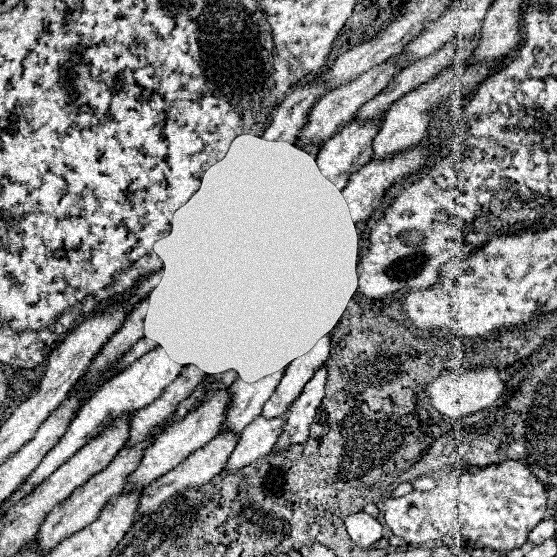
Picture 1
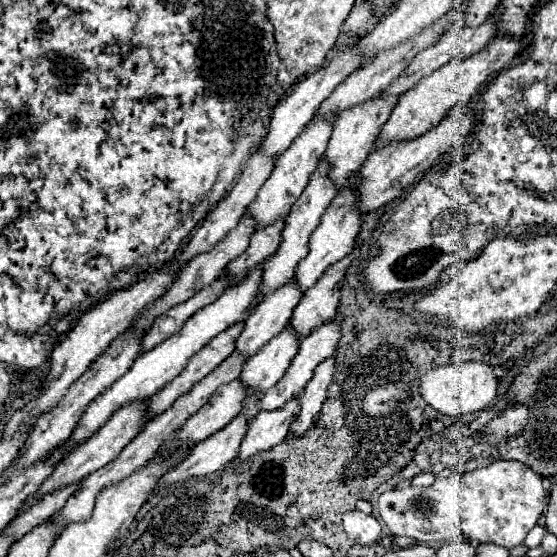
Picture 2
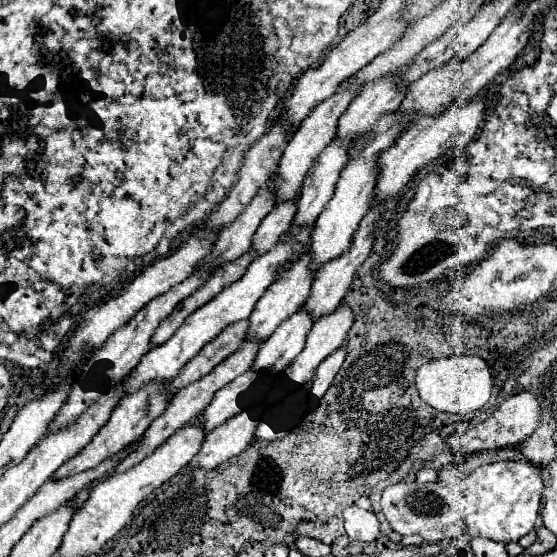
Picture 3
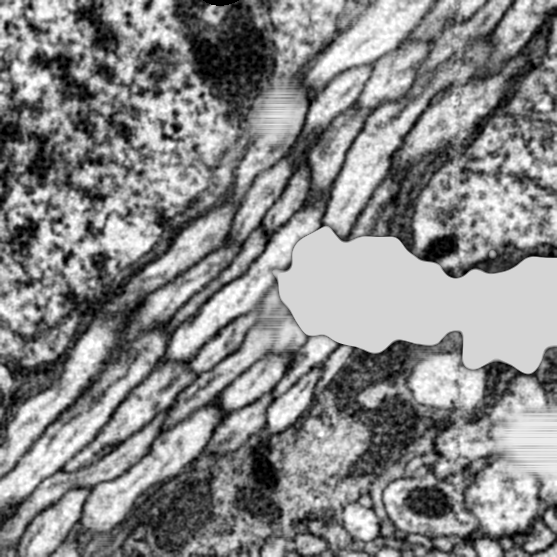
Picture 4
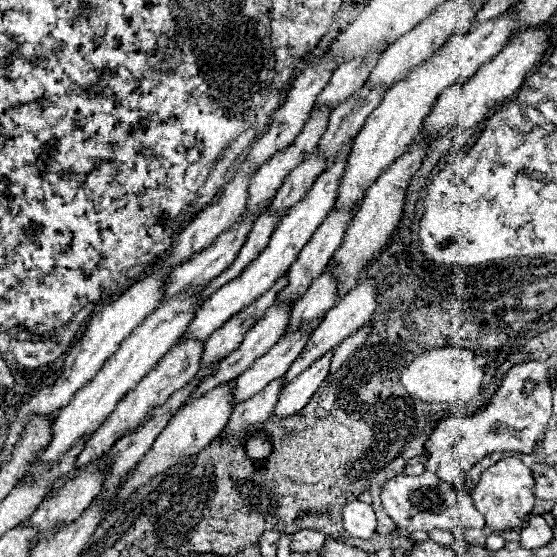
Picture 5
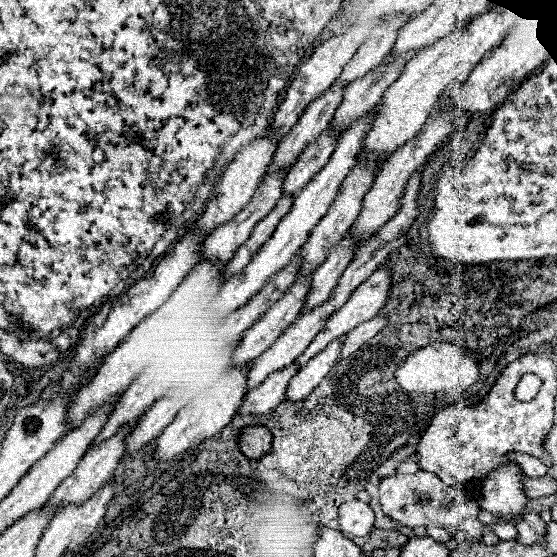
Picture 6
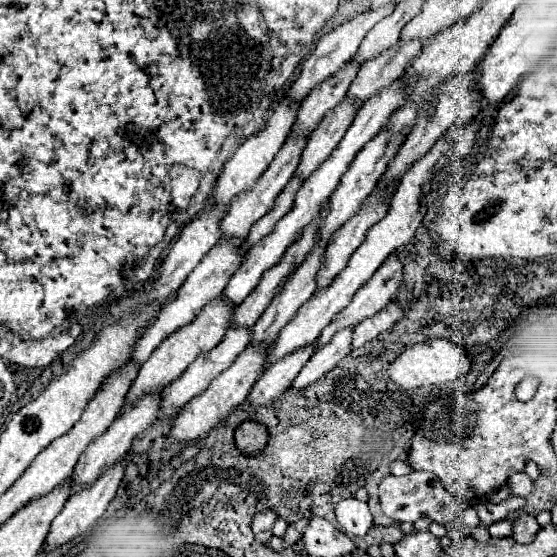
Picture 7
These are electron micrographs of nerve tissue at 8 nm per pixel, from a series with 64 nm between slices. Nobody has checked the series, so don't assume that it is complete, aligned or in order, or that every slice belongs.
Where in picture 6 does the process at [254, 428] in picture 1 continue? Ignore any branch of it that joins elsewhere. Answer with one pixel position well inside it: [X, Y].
[299, 388]

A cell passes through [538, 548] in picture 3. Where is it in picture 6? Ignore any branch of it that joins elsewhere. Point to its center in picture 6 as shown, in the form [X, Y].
[532, 529]

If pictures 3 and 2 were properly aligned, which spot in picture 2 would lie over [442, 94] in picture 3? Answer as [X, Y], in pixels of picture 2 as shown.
[442, 94]

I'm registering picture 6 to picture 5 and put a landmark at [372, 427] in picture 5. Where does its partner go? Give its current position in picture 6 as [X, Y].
[372, 427]

